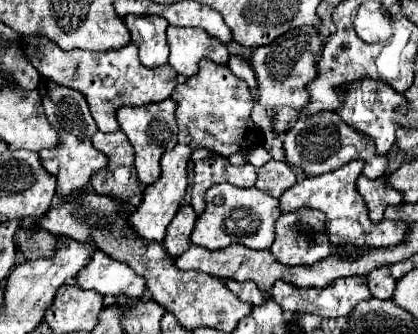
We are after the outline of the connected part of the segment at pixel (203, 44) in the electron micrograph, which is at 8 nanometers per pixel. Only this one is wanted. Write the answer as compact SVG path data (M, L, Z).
M167 28L167 40L171 46L169 64L177 74L189 78L198 72L202 59L213 60L217 64L229 64L227 48L201 28Z

